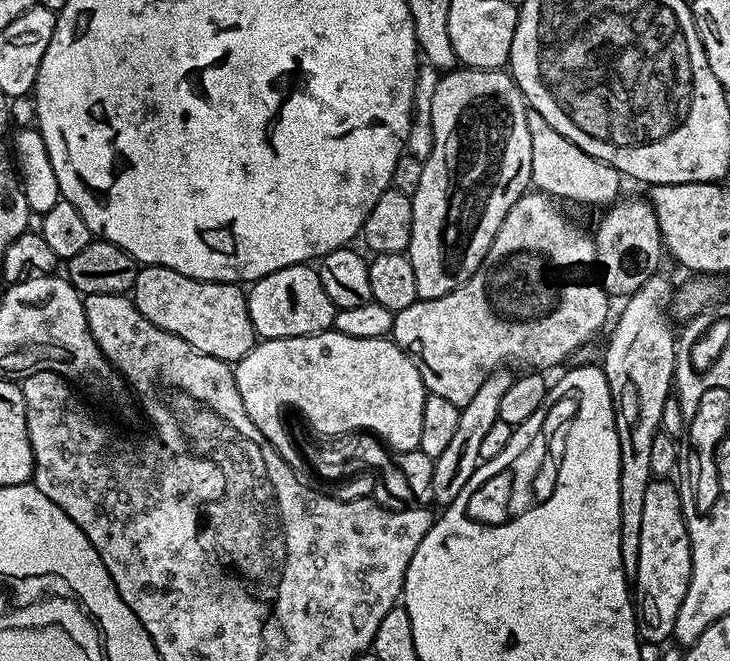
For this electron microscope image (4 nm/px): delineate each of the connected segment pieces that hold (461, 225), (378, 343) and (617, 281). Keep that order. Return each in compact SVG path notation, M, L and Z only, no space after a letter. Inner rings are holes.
M464 68L463 70L450 70L441 75L438 90L434 90L434 102L430 106L434 118L434 150L424 159L422 179L418 182L418 190L412 195L412 209L414 222L410 234L410 246L407 250L408 261L414 266L414 282L418 282L418 297L421 300L433 300L450 294L458 286L462 286L476 273L478 266L486 258L506 214L510 214L510 206L518 202L518 198L529 191L532 183L532 151L530 150L530 126L528 113L530 111L522 90L507 71L495 68Z
M335 330L319 332L313 336L291 336L290 338L278 338L277 340L261 339L241 360L235 361L234 371L238 394L242 394L242 406L250 418L250 422L254 422L254 426L258 426L258 430L262 430L266 442L270 442L270 446L274 446L274 450L278 450L280 457L288 464L296 463L297 458L291 449L291 444L288 444L288 436L284 436L284 428L280 428L280 404L296 404L296 408L304 408L304 412L308 412L308 417L312 419L312 424L316 424L316 428L324 428L324 432L340 432L361 426L370 427L375 429L375 433L382 434L384 444L387 447L392 447L393 453L409 452L420 447L420 439L422 438L422 406L424 405L426 389L412 359L398 345L393 344L391 339L350 338L350 334L342 334Z
M624 200L613 203L607 209L608 217L597 226L594 231L594 239L596 241L596 263L598 269L598 279L604 285L605 292L609 297L627 298L635 294L640 287L661 271L660 268L660 252L662 256L662 241L660 239L660 227L658 226L658 218L654 214L651 203L640 200Z

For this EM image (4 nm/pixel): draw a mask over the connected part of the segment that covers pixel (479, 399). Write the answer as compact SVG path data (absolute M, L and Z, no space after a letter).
M511 371L495 372L490 374L490 378L486 378L486 382L482 382L478 394L474 394L474 398L470 398L470 402L466 402L461 407L458 430L453 434L446 450L442 450L442 454L438 454L434 458L436 465L434 466L434 482L430 496L431 499L436 499L440 506L447 506L450 502L454 502L454 498L458 498L462 486L466 486L466 482L470 482L470 474L474 474L476 465L481 463L478 450L484 435L490 430L490 426L494 426L494 422L500 419L498 405L502 402L502 394L506 394L506 390L510 390L514 379L513 373L508 372Z

